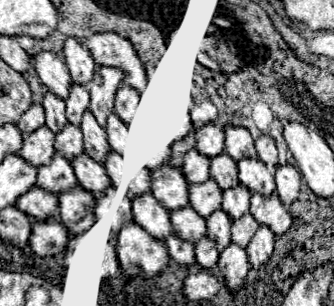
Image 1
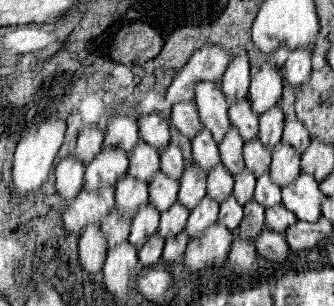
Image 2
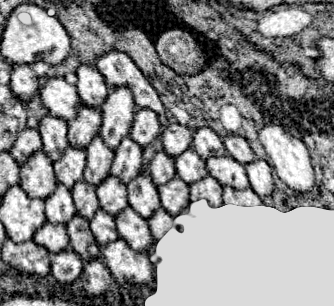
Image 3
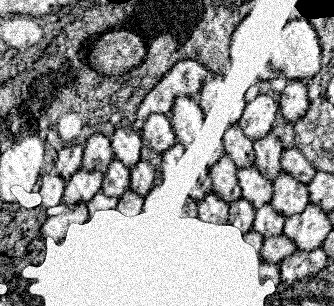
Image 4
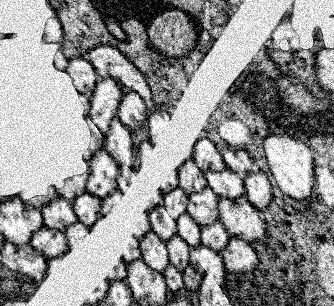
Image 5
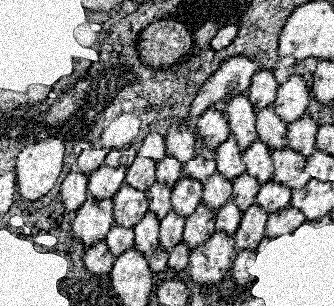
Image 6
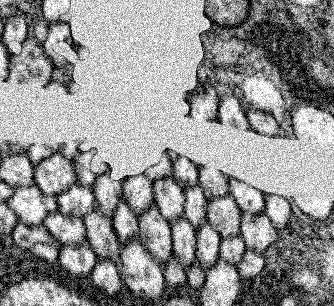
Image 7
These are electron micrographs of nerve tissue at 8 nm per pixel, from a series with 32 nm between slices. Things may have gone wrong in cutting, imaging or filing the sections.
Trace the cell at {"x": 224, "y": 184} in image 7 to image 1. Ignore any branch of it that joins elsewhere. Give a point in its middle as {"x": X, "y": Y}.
{"x": 225, "y": 171}

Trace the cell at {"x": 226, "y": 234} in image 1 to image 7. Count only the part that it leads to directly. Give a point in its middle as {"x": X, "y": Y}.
{"x": 209, "y": 245}

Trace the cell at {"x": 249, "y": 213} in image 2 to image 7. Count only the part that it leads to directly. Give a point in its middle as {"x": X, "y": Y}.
{"x": 100, "y": 238}

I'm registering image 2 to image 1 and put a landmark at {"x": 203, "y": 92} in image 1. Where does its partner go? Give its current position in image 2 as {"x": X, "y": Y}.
{"x": 154, "y": 82}

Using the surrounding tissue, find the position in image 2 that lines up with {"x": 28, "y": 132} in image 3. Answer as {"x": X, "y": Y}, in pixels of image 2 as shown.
{"x": 295, "y": 126}

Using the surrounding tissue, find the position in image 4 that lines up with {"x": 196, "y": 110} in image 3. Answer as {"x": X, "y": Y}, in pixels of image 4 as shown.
{"x": 103, "y": 110}

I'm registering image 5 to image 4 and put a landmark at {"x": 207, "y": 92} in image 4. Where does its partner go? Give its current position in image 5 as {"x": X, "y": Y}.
{"x": 88, "y": 67}

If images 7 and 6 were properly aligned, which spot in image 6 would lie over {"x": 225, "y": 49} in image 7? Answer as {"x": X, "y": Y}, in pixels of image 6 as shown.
{"x": 161, "y": 90}

